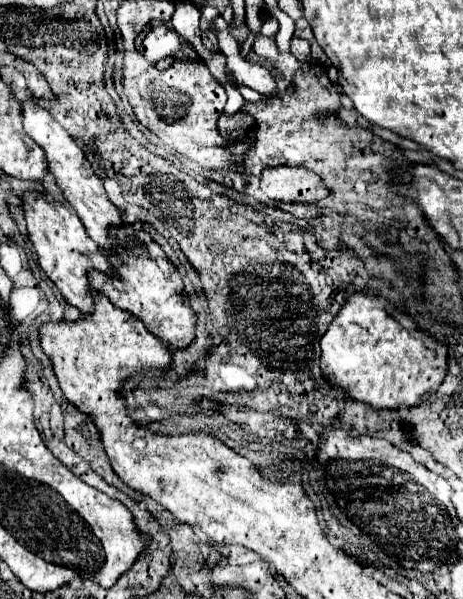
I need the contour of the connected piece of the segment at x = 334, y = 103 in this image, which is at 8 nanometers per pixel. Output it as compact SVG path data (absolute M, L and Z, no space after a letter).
M250 49L244 59L250 63L250 65L260 65L260 67L272 67L276 69L276 77L274 77L274 83L276 83L276 91L272 95L268 95L264 101L258 101L258 103L244 103L244 107L240 109L240 113L244 115L250 115L258 121L258 131L256 131L256 145L254 149L246 155L246 171L260 177L264 169L268 167L280 167L280 165L288 165L288 167L306 167L306 169L312 169L316 175L322 177L322 181L326 183L326 187L330 189L330 195L326 199L320 199L316 201L314 205L318 209L330 209L338 215L342 215L344 219L382 219L382 223L416 223L416 221L424 221L424 215L420 213L420 209L416 209L414 203L410 203L408 199L396 195L390 191L388 187L388 177L384 167L386 167L386 157L394 159L396 165L400 169L406 169L406 159L402 155L396 155L396 153L390 153L390 151L384 151L384 141L380 137L376 137L374 133L370 131L362 131L362 127L342 127L342 123L338 123L338 119L330 117L330 119L318 119L318 113L322 111L332 111L334 107L342 107L340 103L340 97L342 97L342 89L340 89L340 83L332 83L328 73L326 73L326 67L322 63L316 61L316 81L310 79L310 69L308 67L300 67L294 63L294 57L292 55L286 55L286 53L278 53L276 59L270 59L270 57L264 57L264 55L258 55L254 49Z

